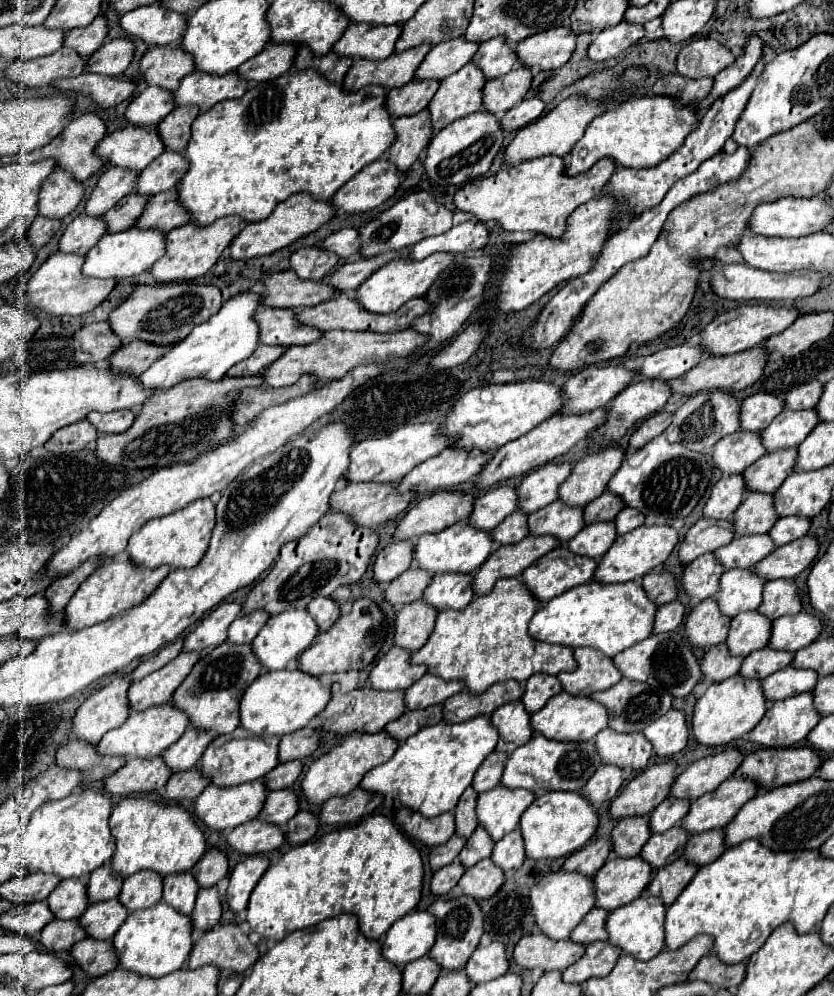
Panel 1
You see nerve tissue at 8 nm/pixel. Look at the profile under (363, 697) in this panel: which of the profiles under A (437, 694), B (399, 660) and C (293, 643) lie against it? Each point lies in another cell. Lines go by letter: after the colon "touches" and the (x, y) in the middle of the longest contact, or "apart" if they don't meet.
A: touches (403, 700)
B: touches (384, 690)
C: apart

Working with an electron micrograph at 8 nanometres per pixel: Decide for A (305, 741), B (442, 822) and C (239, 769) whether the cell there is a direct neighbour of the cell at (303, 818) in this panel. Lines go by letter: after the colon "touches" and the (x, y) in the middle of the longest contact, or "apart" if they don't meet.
A: apart
B: apart
C: apart

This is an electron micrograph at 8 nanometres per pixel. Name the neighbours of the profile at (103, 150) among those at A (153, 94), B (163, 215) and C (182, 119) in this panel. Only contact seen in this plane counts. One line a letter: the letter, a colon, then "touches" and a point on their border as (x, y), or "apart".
A: touches (140, 125)
B: apart
C: touches (160, 138)

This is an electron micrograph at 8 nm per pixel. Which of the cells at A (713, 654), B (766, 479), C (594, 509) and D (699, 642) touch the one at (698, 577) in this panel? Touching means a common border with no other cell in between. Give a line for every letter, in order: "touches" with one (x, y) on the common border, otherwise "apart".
A: apart
B: apart
C: apart
D: touches (705, 598)

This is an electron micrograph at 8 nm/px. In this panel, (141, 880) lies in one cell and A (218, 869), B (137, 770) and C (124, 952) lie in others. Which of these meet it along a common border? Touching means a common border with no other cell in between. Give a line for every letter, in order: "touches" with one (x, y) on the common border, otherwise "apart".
A: apart
B: apart
C: touches (144, 908)

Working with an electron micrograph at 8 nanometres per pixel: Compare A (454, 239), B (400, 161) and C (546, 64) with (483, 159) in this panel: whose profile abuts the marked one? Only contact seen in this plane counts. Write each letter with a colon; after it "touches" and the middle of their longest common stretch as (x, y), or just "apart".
A: apart
B: touches (427, 144)
C: apart

